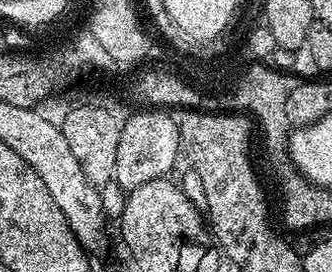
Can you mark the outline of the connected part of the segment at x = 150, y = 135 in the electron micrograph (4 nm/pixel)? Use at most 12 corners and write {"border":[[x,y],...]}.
{"border":[[168,110],[120,126],[114,180],[126,193],[173,175],[180,125]]}

